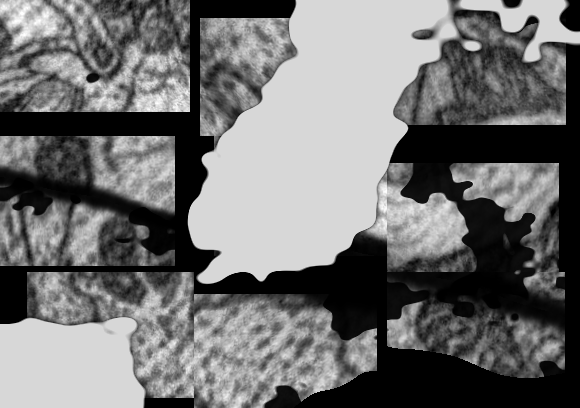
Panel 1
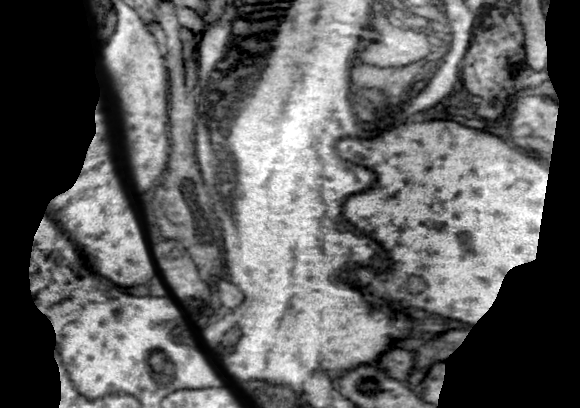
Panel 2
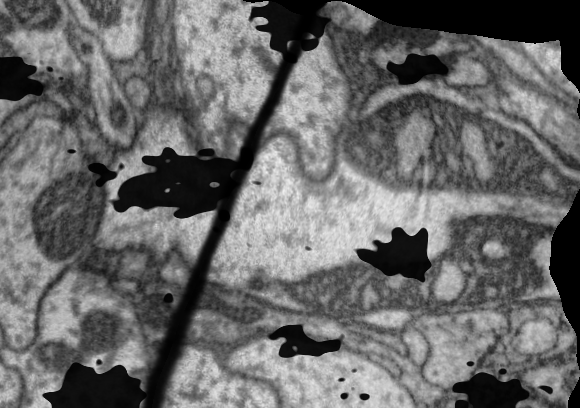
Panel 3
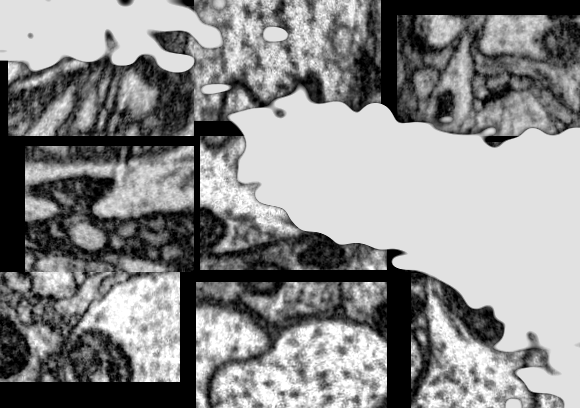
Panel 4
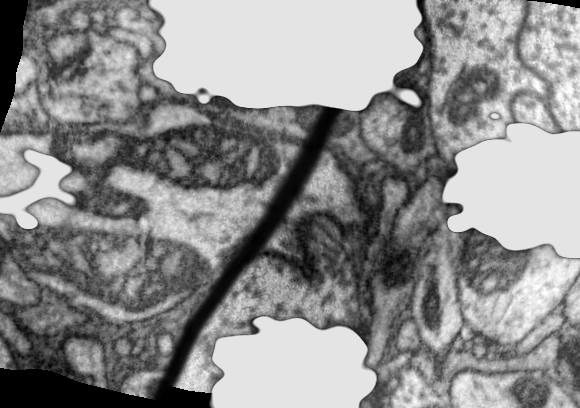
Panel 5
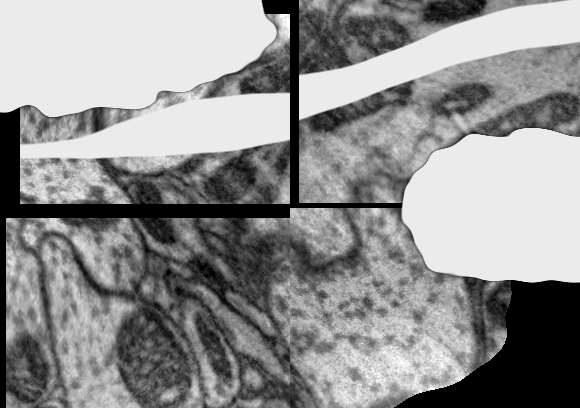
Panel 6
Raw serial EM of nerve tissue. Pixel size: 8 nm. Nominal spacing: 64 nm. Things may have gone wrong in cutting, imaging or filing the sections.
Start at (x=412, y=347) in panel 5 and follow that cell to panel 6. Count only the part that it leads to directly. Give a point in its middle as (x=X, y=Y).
(x=251, y=380)

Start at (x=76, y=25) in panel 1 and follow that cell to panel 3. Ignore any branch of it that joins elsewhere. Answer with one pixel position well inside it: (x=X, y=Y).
(x=115, y=119)

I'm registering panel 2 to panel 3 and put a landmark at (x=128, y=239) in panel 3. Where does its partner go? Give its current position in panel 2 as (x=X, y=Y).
(x=259, y=342)

